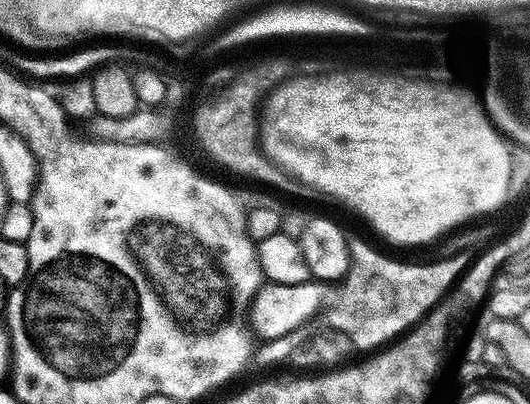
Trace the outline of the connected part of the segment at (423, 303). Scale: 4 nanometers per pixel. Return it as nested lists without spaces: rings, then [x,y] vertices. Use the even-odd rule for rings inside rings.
[[[367,248],[358,253],[356,251],[341,284],[345,294],[343,306],[346,310],[330,311],[328,313],[328,327],[334,331],[337,329],[347,335],[355,347],[365,350],[361,352],[374,351],[420,322],[425,314],[438,305],[438,302],[442,299],[440,297],[450,291],[450,288],[465,272],[474,257],[471,250],[465,250],[453,257],[439,258],[439,261],[431,264],[405,264],[397,262],[373,248]]]

